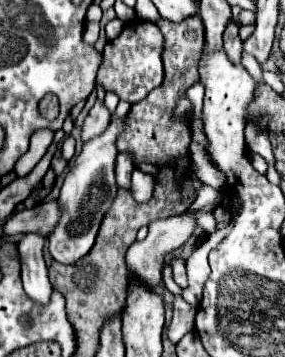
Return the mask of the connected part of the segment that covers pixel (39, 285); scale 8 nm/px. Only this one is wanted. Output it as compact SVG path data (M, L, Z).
M24 234L18 242L18 252L22 256L24 292L38 306L46 306L52 294L52 286L48 282L48 268L42 256L42 246L44 238L38 234Z

